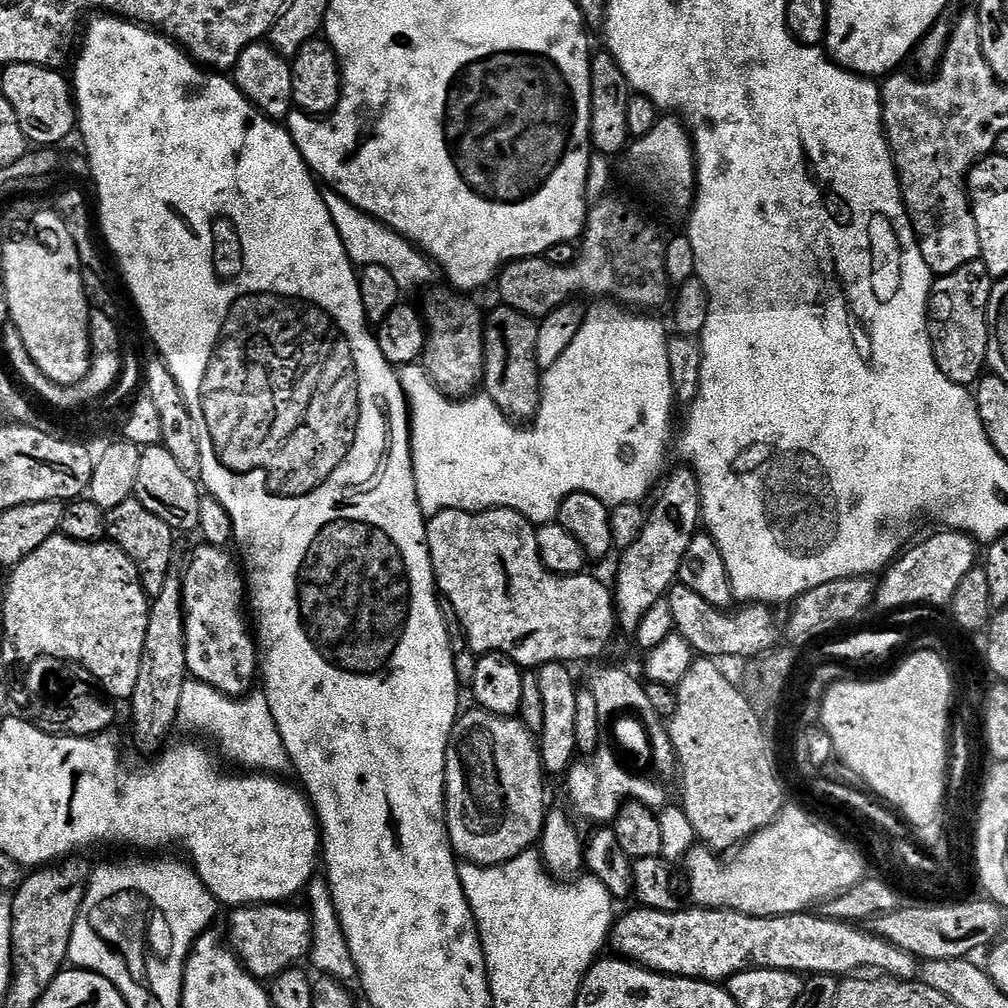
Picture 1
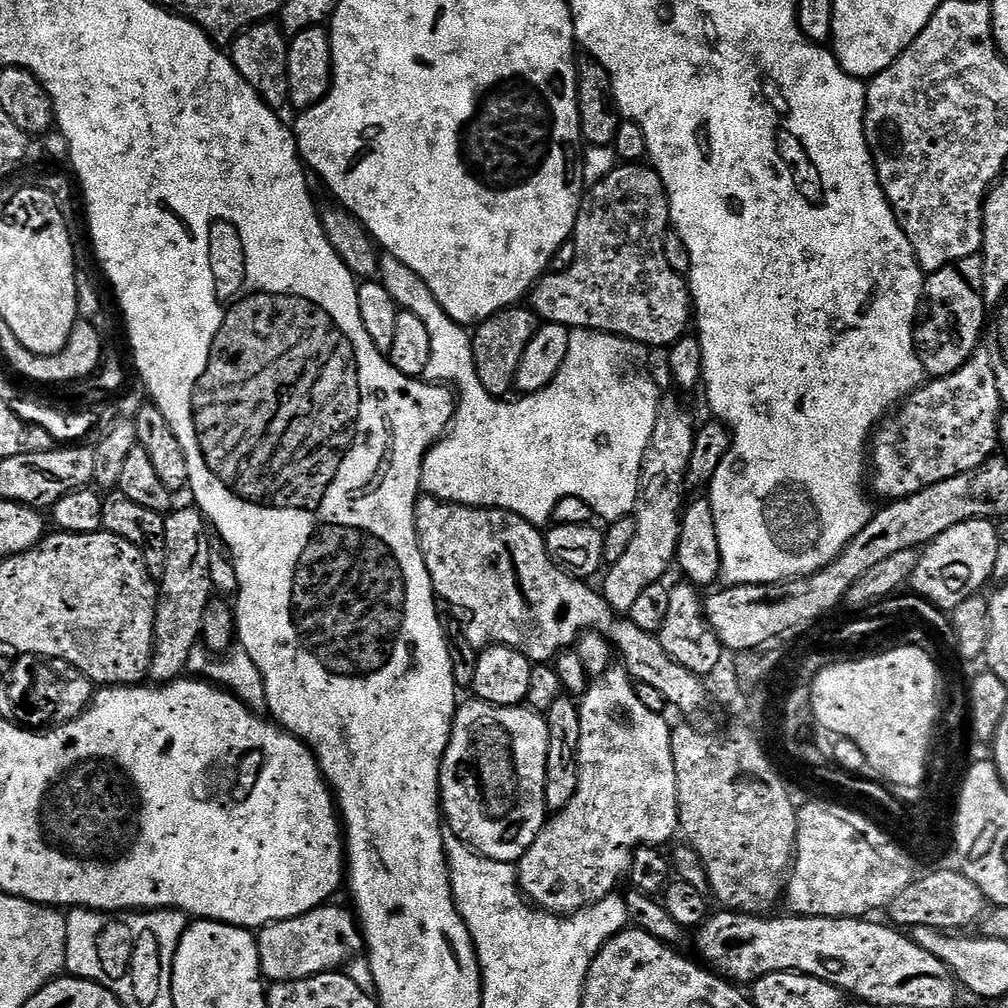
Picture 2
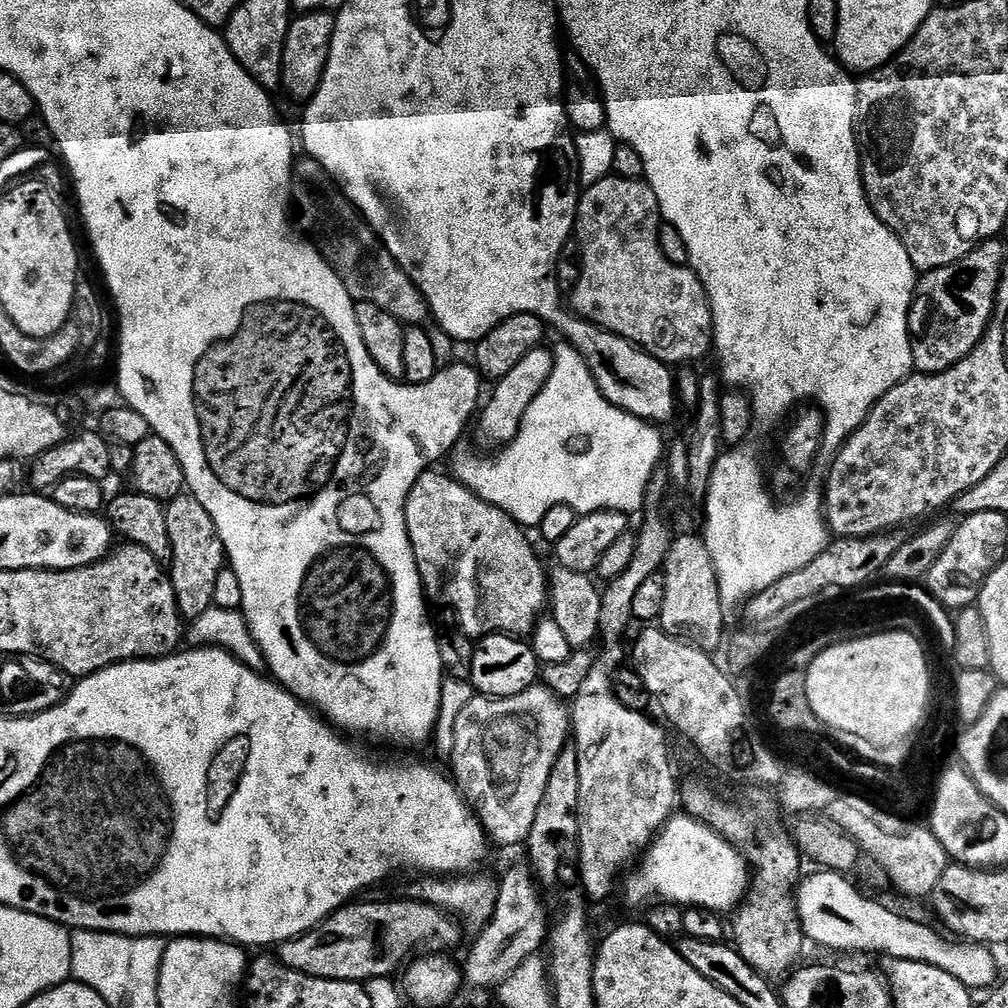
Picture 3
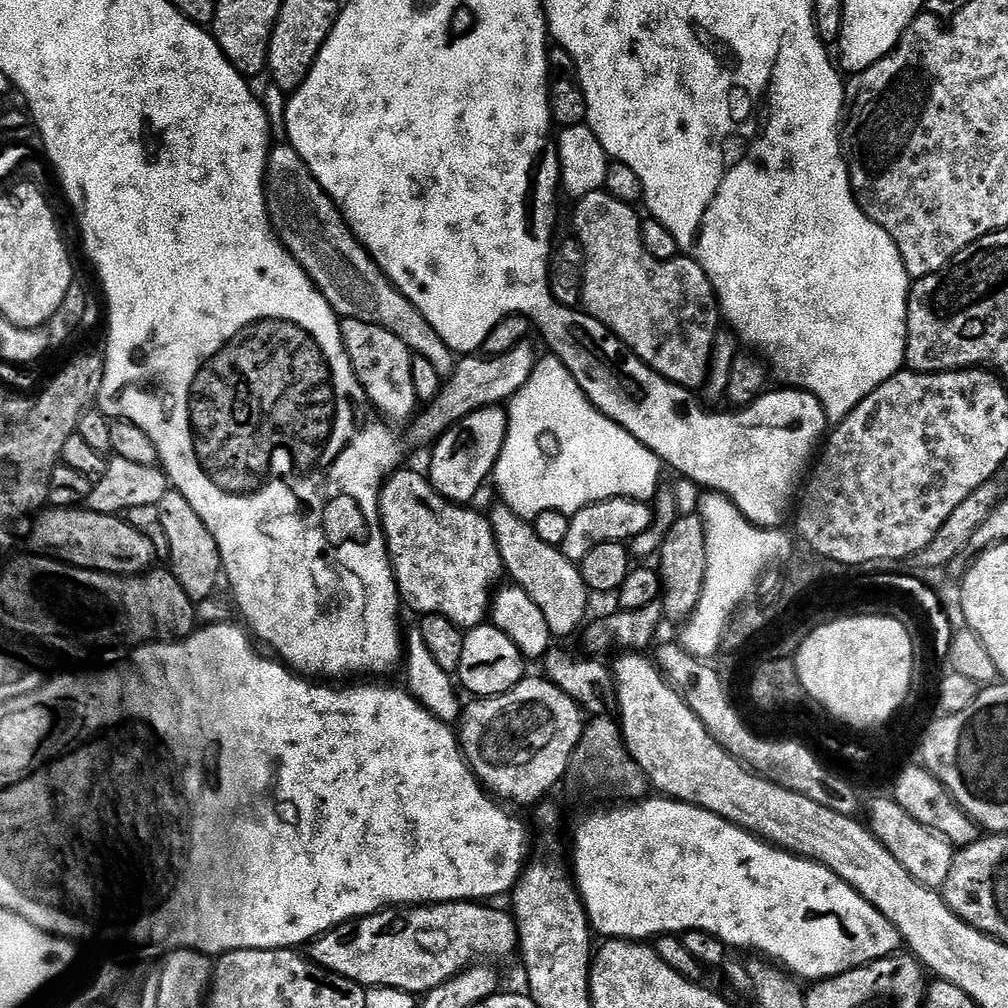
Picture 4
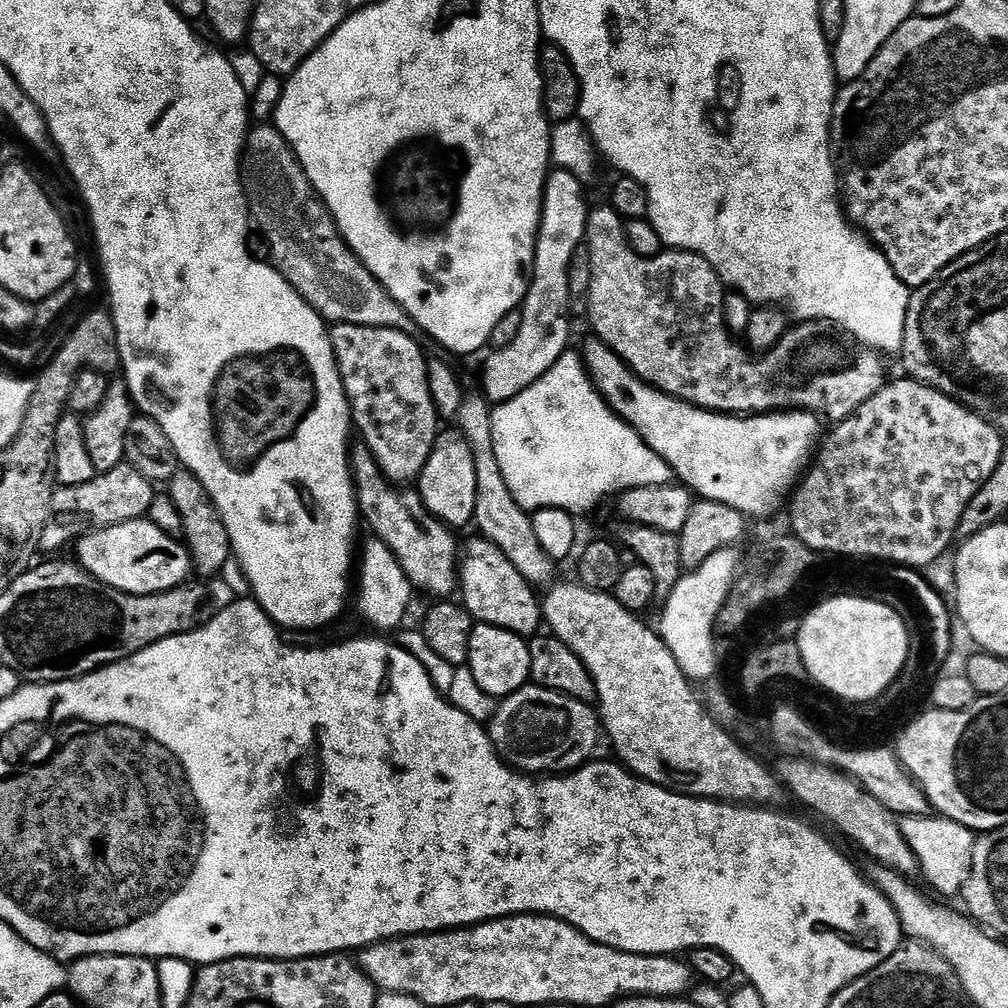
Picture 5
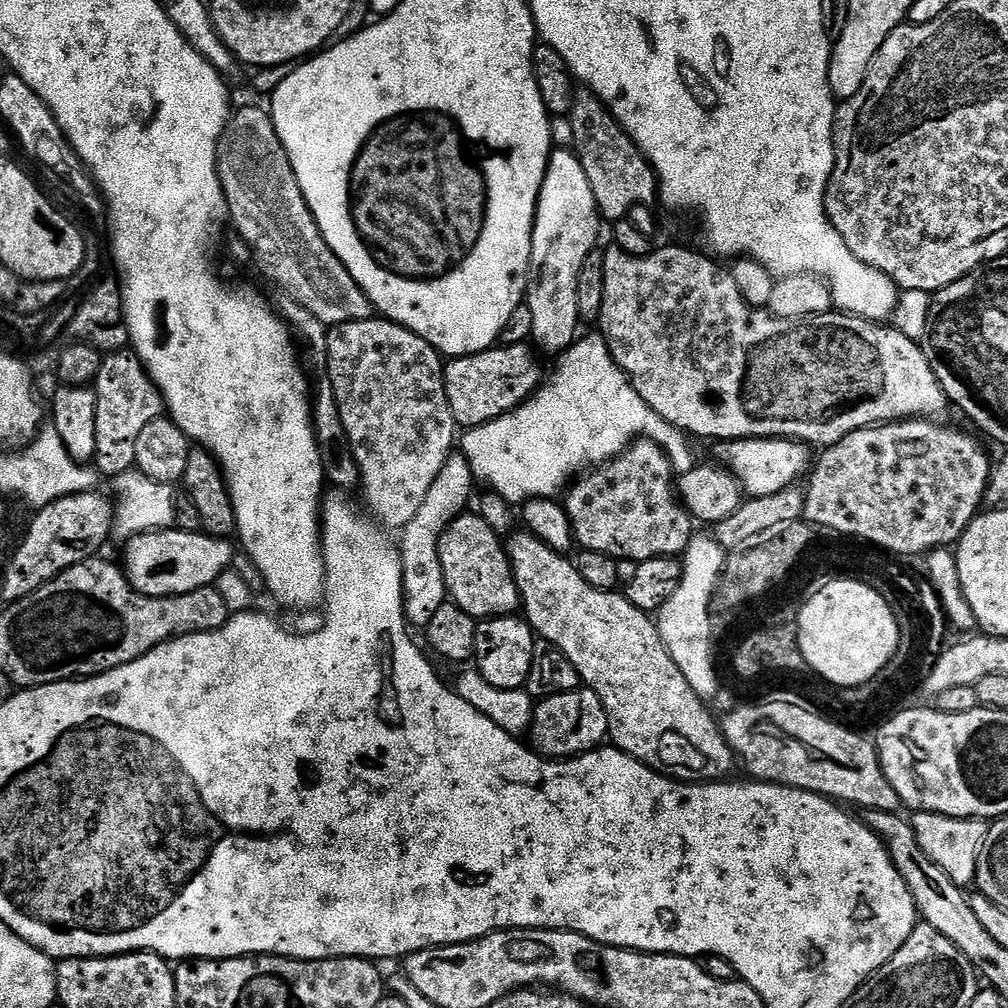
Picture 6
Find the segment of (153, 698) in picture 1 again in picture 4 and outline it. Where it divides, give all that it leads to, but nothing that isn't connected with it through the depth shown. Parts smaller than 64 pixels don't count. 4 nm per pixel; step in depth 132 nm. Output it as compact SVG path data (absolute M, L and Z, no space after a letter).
M169 490L160 499L158 507L162 536L163 539L168 539L168 556L172 559L170 571L178 578L178 582L193 602L205 600L217 591L216 583L222 580L222 561L214 534L206 526L198 510L181 492Z

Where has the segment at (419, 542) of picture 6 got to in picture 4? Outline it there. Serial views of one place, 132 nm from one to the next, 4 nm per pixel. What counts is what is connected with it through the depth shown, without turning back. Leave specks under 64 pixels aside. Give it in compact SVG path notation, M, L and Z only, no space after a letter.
M500 406L480 408L447 428L435 441L436 449L432 452L432 465L426 468L432 485L453 504L471 505L472 499L479 494L480 487L487 480L489 483L498 458L502 454L507 433L508 414Z

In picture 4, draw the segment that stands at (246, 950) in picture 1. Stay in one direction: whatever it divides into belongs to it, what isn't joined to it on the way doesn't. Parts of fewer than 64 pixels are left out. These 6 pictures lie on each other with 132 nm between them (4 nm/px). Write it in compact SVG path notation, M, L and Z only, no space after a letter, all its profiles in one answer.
M459 900L459 902L457 902L456 904L430 904L427 906L409 906L407 908L401 908L399 910L385 910L383 912L376 912L373 916L366 916L363 920L349 922L331 932L328 932L325 936L320 936L319 939L313 940L310 945L310 959L313 964L319 965L320 968L325 968L327 972L333 972L334 974L338 974L339 976L345 976L346 978L350 978L354 982L358 982L359 984L361 984L366 990L369 988L393 988L394 990L406 990L407 992L411 992L413 994L427 994L434 991L434 989L436 988L443 987L443 985L447 984L449 980L456 979L456 977L459 976L461 972L473 967L473 965L475 965L477 962L496 962L492 960L504 960L507 958L507 956L512 956L514 954L517 955L518 945L520 943L520 934L511 911L504 909L503 912L503 910L500 908L492 907L496 906L489 906L487 903L484 902L469 902L467 900Z

